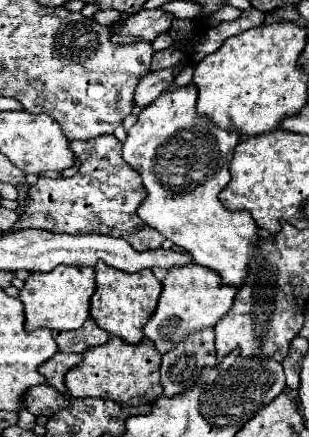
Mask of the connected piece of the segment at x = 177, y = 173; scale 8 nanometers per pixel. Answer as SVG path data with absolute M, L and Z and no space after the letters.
M188 85L172 93L162 93L156 101L144 107L138 115L136 125L128 129L128 137L124 143L124 161L140 173L142 183L148 191L148 197L138 207L138 217L146 225L162 233L166 239L170 239L174 245L184 247L194 257L196 265L216 271L222 283L232 287L242 287L248 275L250 259L258 255L258 239L260 239L258 227L248 211L232 213L218 199L218 193L232 179L228 173L228 165L232 161L232 155L240 137L234 131L218 129L206 117L198 117L196 97L198 97L196 87Z

